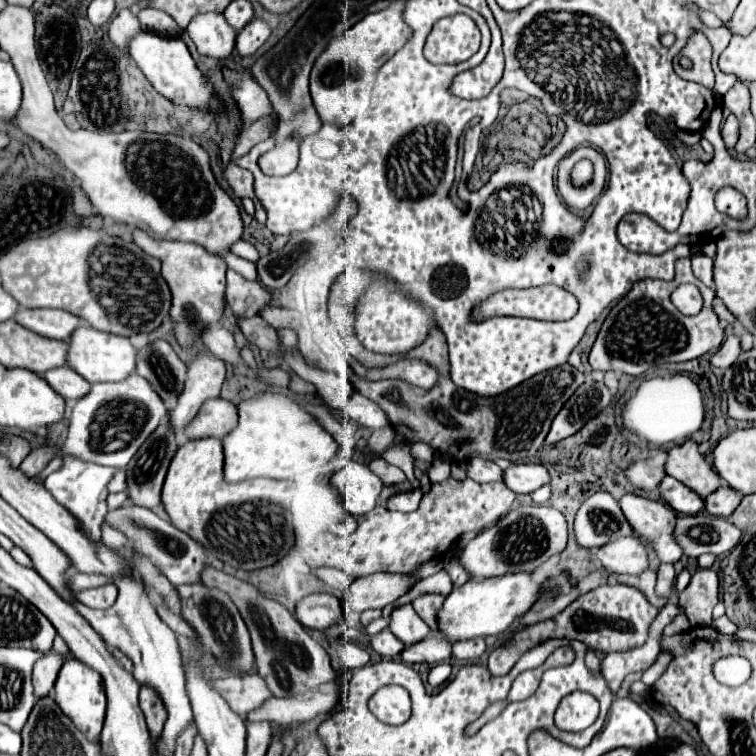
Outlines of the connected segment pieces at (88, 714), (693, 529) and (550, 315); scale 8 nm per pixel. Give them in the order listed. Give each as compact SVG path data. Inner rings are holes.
M68 659L58 673L52 697L56 705L64 711L64 715L68 715L68 719L72 719L72 723L76 723L80 731L84 731L86 739L92 739L92 743L100 743L100 731L106 713L106 695L104 695L102 677L94 669L86 667L78 659Z
M712 515L678 517L674 533L684 553L692 559L700 557L702 553L728 553L740 541L740 529L726 519Z
M540 285L540 287L532 287L532 289L506 289L506 291L494 293L484 303L480 303L480 319L514 313L514 317L528 317L528 319L540 321L565 321L574 317L578 307L577 299L556 285Z

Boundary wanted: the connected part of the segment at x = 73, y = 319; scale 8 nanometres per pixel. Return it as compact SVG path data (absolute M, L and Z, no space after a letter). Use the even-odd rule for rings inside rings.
M20 309L16 323L50 339L68 339L68 335L82 325L82 319L62 309Z

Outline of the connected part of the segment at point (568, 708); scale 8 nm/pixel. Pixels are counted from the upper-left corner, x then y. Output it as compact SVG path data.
M590 693L566 695L554 715L554 723L564 731L582 731L596 721L596 699Z

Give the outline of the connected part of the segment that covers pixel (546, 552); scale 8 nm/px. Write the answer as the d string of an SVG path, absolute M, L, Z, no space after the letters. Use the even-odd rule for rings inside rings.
M530 505L510 511L498 521L498 525L488 527L476 539L472 539L460 553L460 563L472 573L472 577L496 577L514 571L534 571L552 555L566 549L568 529L566 519L560 511Z

